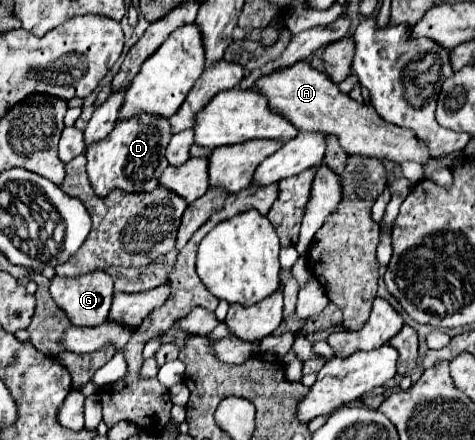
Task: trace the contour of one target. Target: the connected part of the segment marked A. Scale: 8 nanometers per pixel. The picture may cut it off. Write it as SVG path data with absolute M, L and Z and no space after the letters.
M306 61L262 75L260 79L256 79L254 89L268 99L272 111L284 115L290 123L294 123L298 131L324 131L336 135L344 151L348 151L350 155L364 155L378 161L388 159L398 165L406 161L416 161L424 165L432 159L432 155L428 155L428 147L424 147L424 143L420 143L412 135L412 131L380 119L370 103L354 101L350 95L342 93L338 85L328 79L326 73L314 69Z

